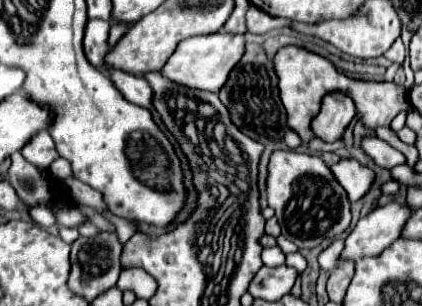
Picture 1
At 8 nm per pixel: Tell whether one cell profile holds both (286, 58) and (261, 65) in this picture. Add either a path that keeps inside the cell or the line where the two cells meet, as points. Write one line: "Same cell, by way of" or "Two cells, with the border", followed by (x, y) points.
Two cells, with the border (272, 59), (275, 72), (278, 76), (278, 87), (280, 97), (288, 116), (288, 129)

